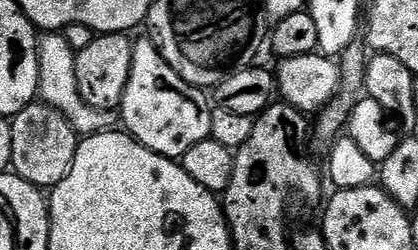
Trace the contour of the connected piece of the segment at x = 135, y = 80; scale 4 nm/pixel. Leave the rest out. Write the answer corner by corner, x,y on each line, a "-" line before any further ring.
136,38
134,44
133,69
129,73
129,85
125,89
121,108
122,126
128,135
133,136
138,143
145,145
153,153
163,155
166,159
182,160
183,155
189,153
189,149
193,149
193,145
197,145
197,141
211,138
212,100
204,88
187,83
172,69
169,61
165,61
165,57
161,57
157,45
151,38

